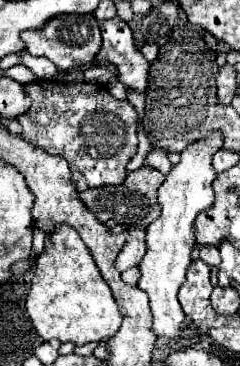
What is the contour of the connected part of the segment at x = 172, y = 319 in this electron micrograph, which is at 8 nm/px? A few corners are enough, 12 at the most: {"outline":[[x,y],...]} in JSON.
{"outline":[[213,132],[181,152],[159,188],[137,286],[153,332],[177,340],[177,300],[195,244],[193,220],[213,204]]}

